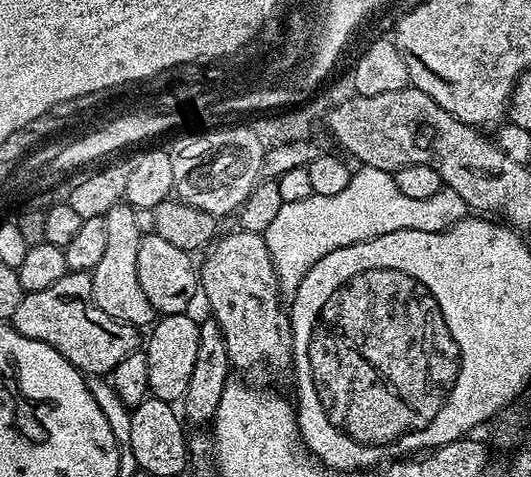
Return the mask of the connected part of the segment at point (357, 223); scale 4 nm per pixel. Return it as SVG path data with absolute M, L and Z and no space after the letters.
M361 166L353 170L350 185L346 185L342 193L334 193L334 197L312 194L306 197L306 201L284 203L262 234L266 249L270 249L270 261L274 265L281 296L291 297L298 285L302 285L310 268L322 261L326 253L334 253L334 249L406 229L445 231L469 215L470 208L458 193L442 189L418 201L402 194L393 172Z

